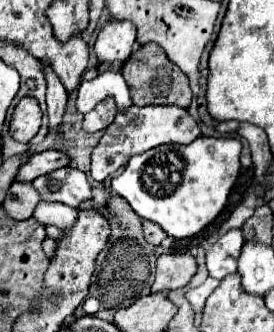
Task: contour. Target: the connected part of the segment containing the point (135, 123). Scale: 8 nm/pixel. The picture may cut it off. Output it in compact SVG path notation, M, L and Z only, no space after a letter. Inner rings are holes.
M131 106L131 110L119 112L115 116L115 122L105 130L103 138L93 150L93 162L91 162L91 176L97 182L103 182L107 176L115 174L119 168L127 166L131 156L151 150L161 144L191 144L191 140L199 138L201 130L197 122L189 116L185 108L179 106Z

